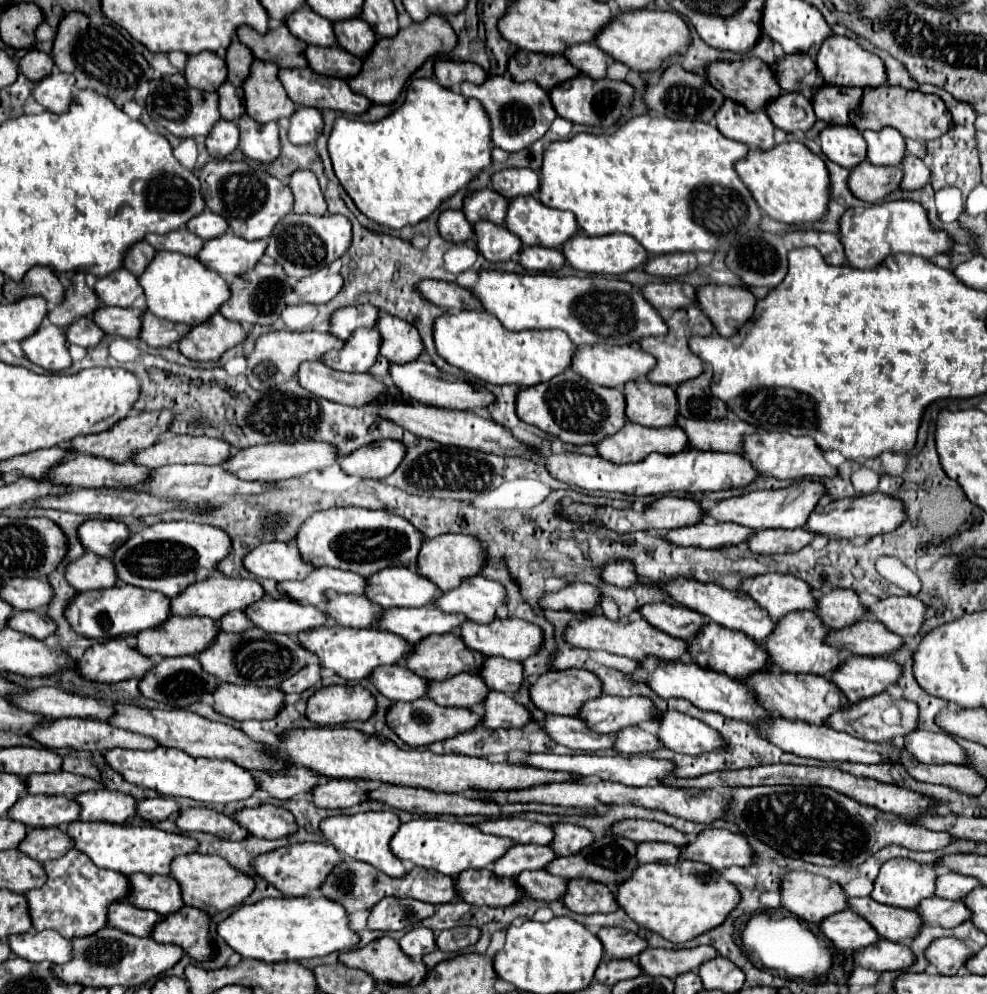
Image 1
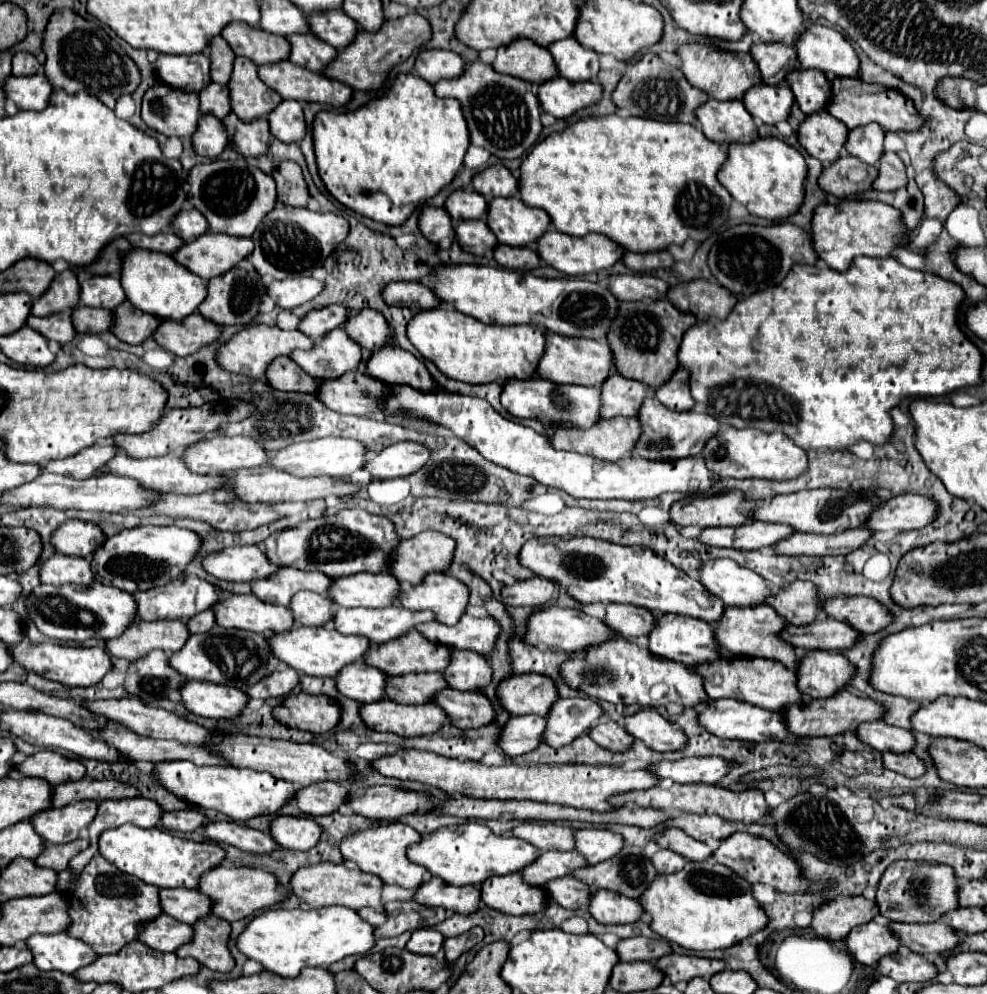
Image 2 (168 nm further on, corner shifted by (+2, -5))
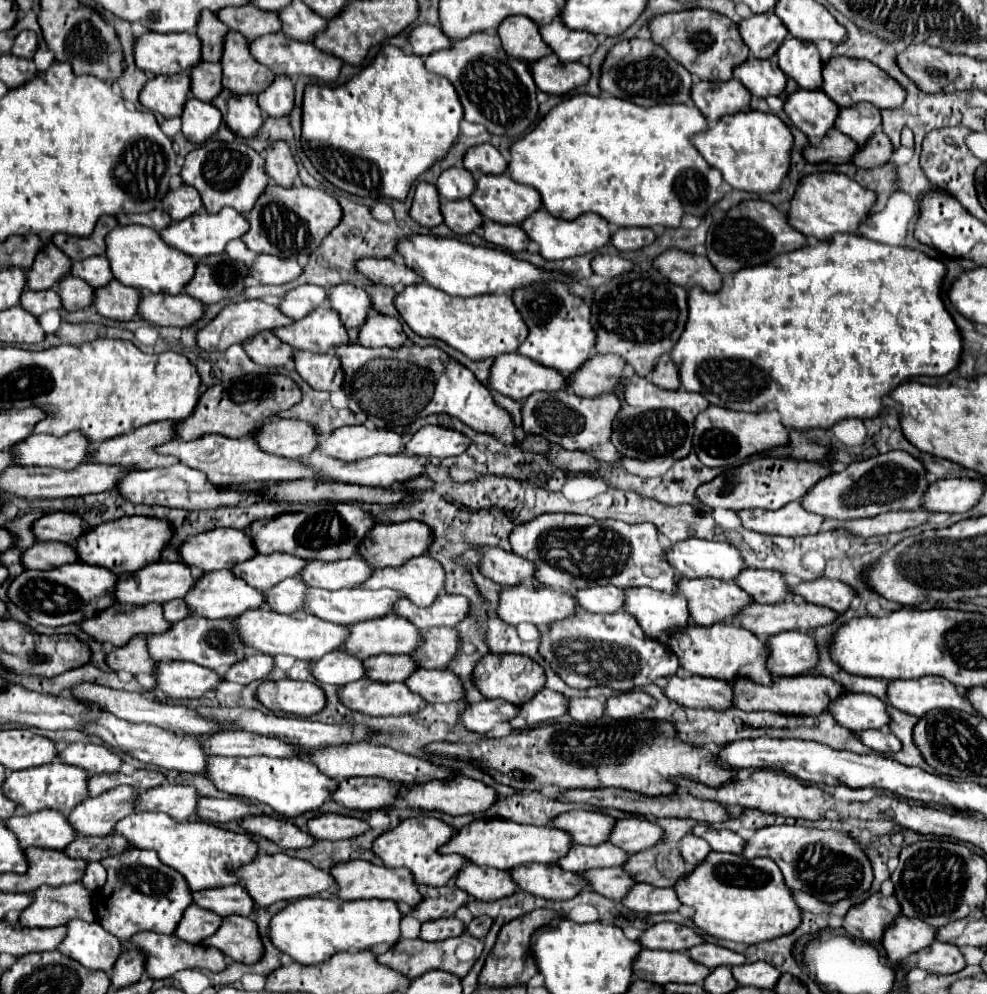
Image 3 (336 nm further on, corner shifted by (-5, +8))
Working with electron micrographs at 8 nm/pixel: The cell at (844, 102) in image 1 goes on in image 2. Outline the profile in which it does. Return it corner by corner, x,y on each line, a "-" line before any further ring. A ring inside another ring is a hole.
792,69
786,73
786,83
790,85
800,109
810,115
826,109
830,101
830,81
818,69

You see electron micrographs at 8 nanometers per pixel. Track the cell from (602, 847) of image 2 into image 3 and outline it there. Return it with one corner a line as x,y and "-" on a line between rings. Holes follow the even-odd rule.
621,818
613,826
613,832
609,834
611,844
617,844
617,848
625,848
625,852
635,854
639,850
651,848
655,842
659,842
663,836
661,828
645,818

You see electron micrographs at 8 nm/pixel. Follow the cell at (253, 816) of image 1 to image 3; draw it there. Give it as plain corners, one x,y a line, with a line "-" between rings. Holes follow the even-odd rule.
317,814
315,818
307,820
307,832
315,840
343,840
363,834
369,828
365,820
355,816
341,816
341,814

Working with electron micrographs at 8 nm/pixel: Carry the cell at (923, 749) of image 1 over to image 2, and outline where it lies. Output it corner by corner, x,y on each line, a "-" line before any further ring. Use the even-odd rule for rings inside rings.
866,721
860,723
854,735
870,745
876,751
892,751
892,753
904,753
914,749
914,735
906,729
888,725
886,721

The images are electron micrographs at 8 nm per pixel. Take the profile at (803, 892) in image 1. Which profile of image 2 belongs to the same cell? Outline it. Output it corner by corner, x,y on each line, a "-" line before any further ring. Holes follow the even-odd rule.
836,897
814,911
812,929
828,941
844,941
856,925
868,923
878,915
878,905
864,897

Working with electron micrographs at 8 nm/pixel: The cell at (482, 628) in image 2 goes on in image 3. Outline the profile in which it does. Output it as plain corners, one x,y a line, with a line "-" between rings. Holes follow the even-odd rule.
443,594
439,600
435,600
433,606
429,608
417,608
411,600
399,600
395,614
405,616
411,620
419,630
427,628
437,628
437,626
449,626
455,628
457,624
463,622
471,612
471,602
465,596
455,596
455,594

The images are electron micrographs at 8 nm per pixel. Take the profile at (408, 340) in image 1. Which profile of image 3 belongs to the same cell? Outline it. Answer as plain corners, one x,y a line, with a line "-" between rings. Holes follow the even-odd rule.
339,284
329,290
329,302
335,312
339,312
343,324
347,328
361,328
365,324
373,302
363,288
353,284

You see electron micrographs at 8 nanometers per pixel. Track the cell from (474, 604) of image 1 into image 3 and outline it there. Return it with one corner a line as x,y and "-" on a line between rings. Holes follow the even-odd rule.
429,554
409,560
401,568
381,568
363,584
363,588
393,588
403,592
417,606
431,606
445,592
445,568

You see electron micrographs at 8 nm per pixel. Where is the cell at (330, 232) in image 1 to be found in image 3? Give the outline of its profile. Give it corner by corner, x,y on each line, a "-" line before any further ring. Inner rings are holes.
269,184
269,188
259,196
251,212
243,214
251,228
241,240
255,254
273,254
279,258
307,258
313,254
325,236
341,222
341,206
339,202
323,190
313,190
309,186
293,186
283,188
277,184

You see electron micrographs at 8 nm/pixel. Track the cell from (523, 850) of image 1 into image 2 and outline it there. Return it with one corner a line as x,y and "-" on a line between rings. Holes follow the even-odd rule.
544,851
530,869
522,871
522,877
526,883
542,887
552,879
572,875
580,867
588,867
588,861
576,851

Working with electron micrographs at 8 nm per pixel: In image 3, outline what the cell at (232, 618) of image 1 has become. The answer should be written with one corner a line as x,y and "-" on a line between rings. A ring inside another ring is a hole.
181,598
181,600
171,600
169,604
165,604
163,606
165,608
165,618
169,620
169,622
177,622
177,620
185,620
187,616
191,616
193,612
191,612
191,608
189,608
189,604
185,604
185,600

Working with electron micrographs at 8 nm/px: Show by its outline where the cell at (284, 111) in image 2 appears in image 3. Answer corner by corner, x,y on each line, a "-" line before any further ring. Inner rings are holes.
275,76
273,84
257,96
257,102
267,116
289,116
295,108
295,88
289,76

